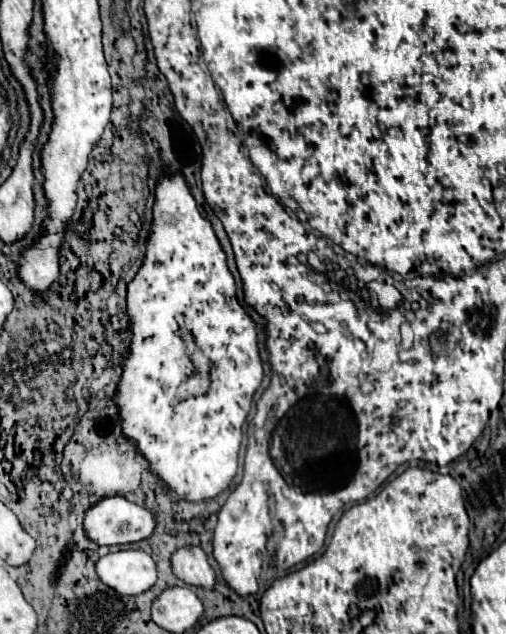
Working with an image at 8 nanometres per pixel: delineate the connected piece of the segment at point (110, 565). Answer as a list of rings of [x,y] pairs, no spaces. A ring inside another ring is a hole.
[[[119,550],[97,560],[97,576],[103,584],[123,596],[135,596],[149,590],[157,580],[157,568],[143,550]]]

